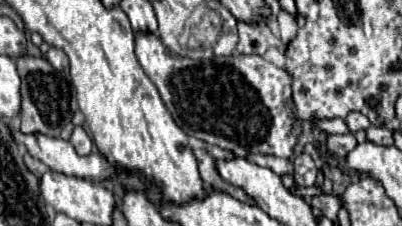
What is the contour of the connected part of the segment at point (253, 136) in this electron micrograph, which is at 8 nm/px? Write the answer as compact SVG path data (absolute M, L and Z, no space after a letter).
M151 32L135 34L135 54L145 74L157 86L173 120L187 136L233 150L237 156L247 156L249 152L293 154L297 138L291 132L291 74L285 68L277 68L257 54L221 56L207 62L175 56Z

